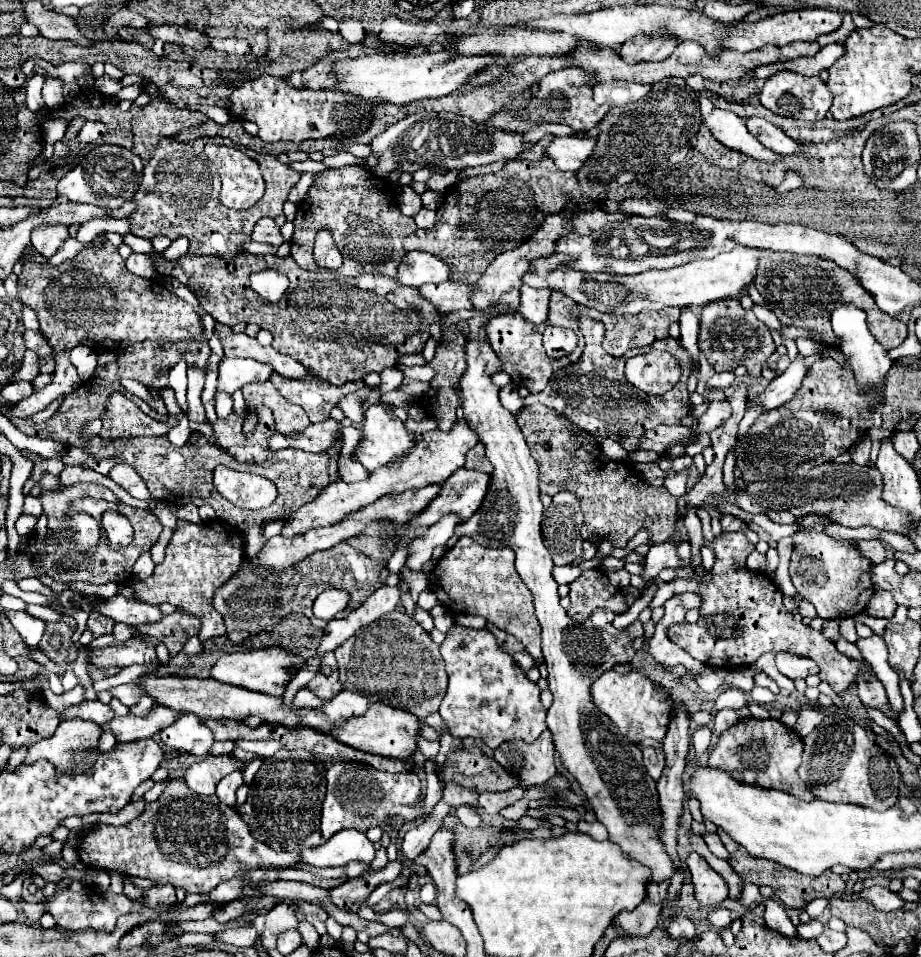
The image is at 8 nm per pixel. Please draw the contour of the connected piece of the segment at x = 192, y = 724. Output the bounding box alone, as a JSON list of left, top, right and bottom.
[158,713,214,757]

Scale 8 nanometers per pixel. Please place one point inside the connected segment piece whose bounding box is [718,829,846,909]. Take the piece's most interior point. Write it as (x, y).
(795, 891)

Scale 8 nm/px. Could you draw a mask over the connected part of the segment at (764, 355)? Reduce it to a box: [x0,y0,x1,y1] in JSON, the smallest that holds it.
[698,299,776,377]

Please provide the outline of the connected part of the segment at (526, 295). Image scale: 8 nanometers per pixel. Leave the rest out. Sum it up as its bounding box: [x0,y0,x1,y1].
[518,285,550,325]

